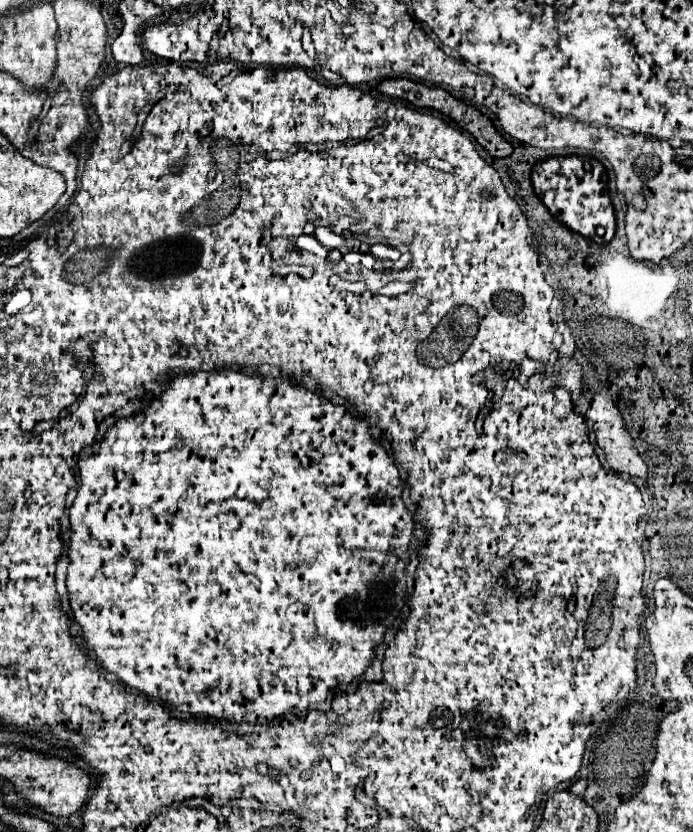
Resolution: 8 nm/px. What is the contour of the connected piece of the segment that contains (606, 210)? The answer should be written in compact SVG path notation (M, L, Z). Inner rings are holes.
M553 156L533 166L531 182L539 200L569 230L585 238L595 238L597 228L603 228L603 232L607 232L603 234L603 244L607 244L613 238L615 210L609 198L607 170L599 160L589 156Z

